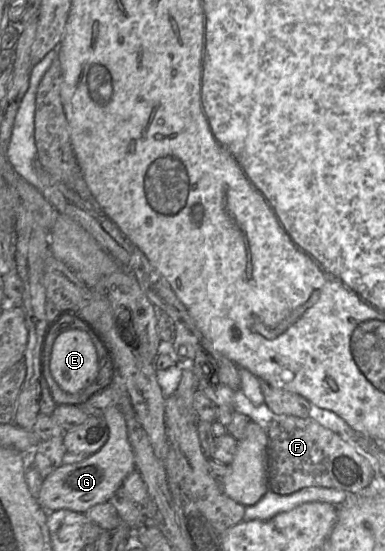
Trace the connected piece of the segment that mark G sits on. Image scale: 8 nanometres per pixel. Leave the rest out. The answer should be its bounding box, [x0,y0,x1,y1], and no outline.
[38,406,136,513]

